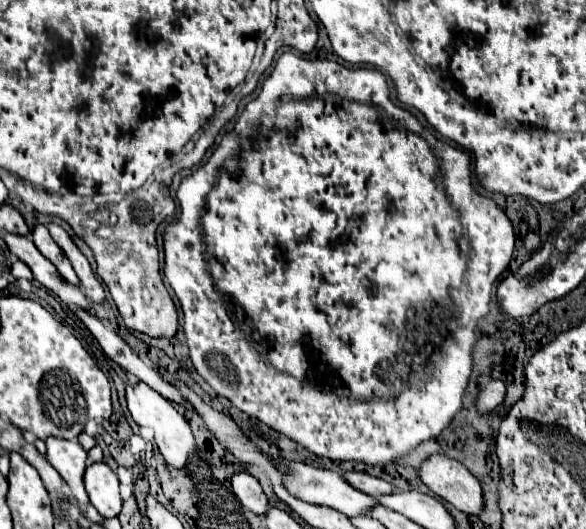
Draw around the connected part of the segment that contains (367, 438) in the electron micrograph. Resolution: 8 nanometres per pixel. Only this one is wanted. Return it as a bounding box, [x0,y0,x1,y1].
[165,53,515,465]

